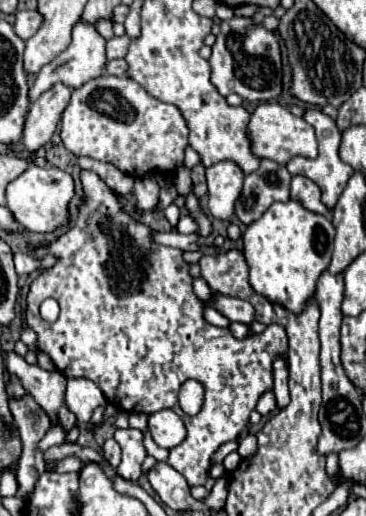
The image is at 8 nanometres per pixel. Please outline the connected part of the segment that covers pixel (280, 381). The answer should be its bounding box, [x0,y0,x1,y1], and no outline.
[273,359,291,409]

